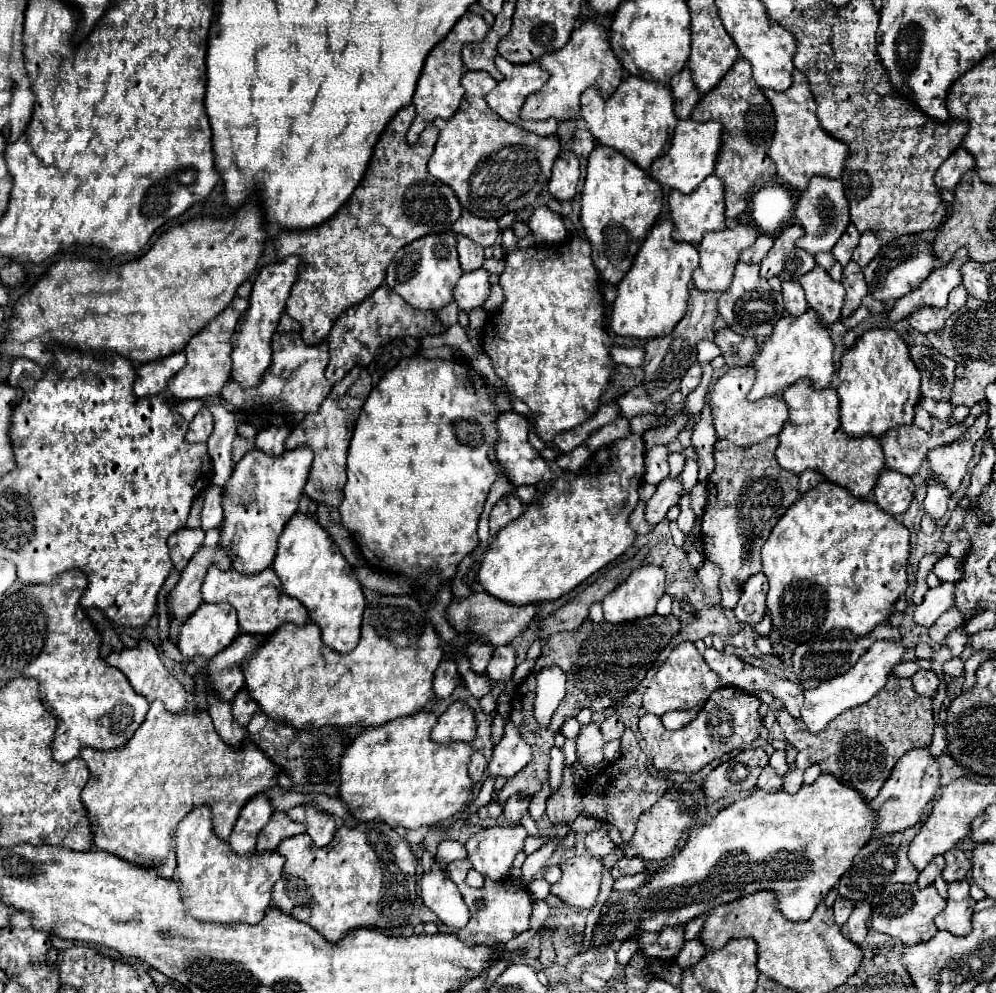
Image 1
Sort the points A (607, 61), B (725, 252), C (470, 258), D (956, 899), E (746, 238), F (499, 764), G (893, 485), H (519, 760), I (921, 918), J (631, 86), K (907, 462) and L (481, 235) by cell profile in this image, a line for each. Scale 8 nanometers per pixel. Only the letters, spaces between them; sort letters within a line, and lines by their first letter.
A
B E
C
D
F H
G
I
J
K
L

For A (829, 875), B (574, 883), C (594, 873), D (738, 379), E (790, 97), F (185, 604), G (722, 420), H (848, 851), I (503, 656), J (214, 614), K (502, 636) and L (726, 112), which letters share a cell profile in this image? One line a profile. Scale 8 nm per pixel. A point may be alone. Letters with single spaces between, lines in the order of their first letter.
A H
B C
D G
E
F
I
J
K
L

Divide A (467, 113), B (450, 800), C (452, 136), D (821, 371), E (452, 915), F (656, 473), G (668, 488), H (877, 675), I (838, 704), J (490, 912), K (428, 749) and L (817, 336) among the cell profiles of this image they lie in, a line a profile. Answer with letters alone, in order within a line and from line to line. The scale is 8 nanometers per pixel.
A C
B K
D L
E
F
G
H I
J

